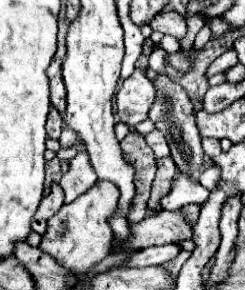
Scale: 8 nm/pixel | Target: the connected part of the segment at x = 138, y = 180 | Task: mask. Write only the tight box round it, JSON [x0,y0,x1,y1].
[120,132,156,224]

